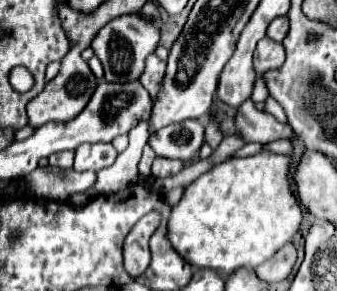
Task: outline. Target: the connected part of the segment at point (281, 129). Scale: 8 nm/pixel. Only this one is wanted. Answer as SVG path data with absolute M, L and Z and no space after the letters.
M251 99L239 105L236 116L238 135L246 142L267 144L281 137L295 137L289 125L281 125L273 115L259 111Z

